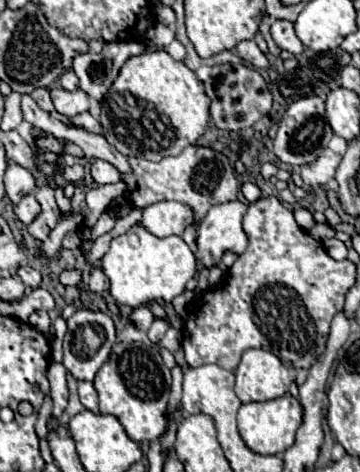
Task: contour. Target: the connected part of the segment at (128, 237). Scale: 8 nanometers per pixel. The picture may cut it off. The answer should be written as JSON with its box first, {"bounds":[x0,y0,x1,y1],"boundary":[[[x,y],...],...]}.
{"bounds":[102,225,196,309],"boundary":[[[134,225],[124,235],[112,239],[108,253],[102,257],[102,271],[110,279],[110,295],[114,303],[136,309],[156,301],[170,303],[178,297],[196,273],[196,257],[182,237],[172,235],[168,239],[156,239],[154,235],[148,235],[144,227]]]}

